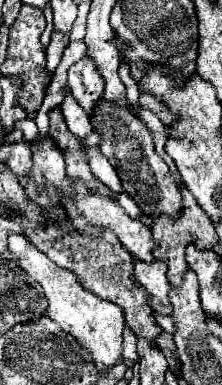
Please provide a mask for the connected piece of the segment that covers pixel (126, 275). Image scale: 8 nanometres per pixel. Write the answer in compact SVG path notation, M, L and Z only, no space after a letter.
M54 208L50 214L56 218L56 222L50 222L42 229L26 229L26 238L58 266L74 272L82 288L94 292L102 300L110 300L124 308L126 324L128 328L132 328L134 336L136 338L142 336L156 346L156 338L160 336L162 328L156 324L154 310L150 306L150 298L146 296L146 290L132 276L134 258L130 256L130 252L126 252L122 244L118 244L112 232L102 232L100 240L90 240L88 236L82 236L72 228L72 222L66 218L62 208Z

